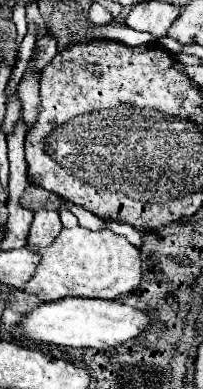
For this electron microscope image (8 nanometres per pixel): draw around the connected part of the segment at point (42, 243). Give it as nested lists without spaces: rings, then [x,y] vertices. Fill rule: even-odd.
[[[37,211],[35,219],[31,223],[29,235],[27,235],[27,247],[45,249],[45,247],[53,245],[53,241],[61,233],[61,229],[63,229],[63,225],[59,221],[57,211]]]

